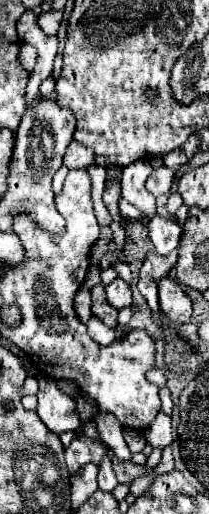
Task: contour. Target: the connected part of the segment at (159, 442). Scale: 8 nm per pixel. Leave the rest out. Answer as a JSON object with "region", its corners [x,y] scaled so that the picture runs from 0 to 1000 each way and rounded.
{"region":[[[761,804],[732,823],[694,835],[694,854],[722,870],[799,870],[818,866],[828,858],[828,846],[818,846],[818,811],[799,811],[789,804]]]}

